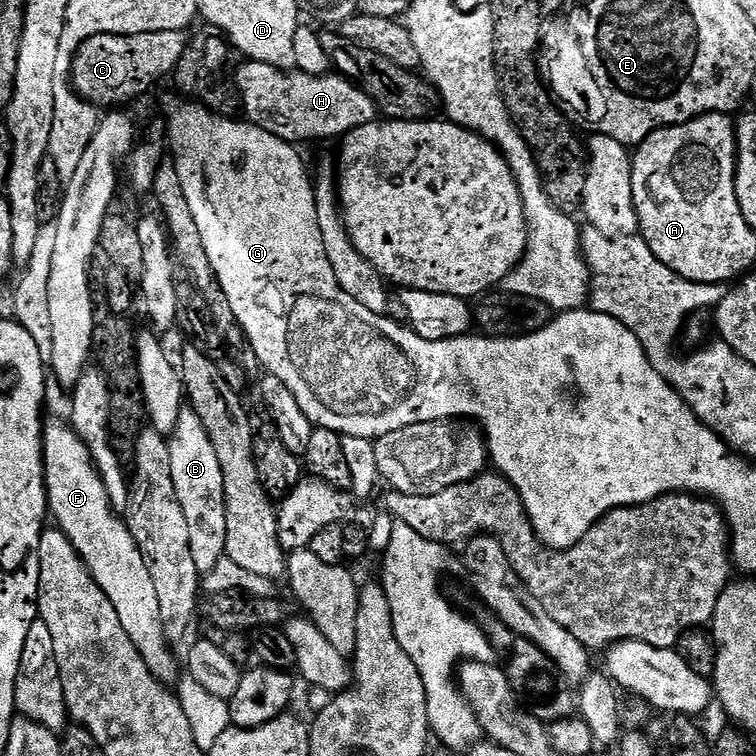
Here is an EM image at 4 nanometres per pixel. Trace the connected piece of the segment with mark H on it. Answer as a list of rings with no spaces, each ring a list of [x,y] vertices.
[[[257,60],[244,62],[240,73],[235,73],[234,84],[243,115],[249,121],[263,121],[262,127],[289,142],[324,140],[327,136],[343,138],[364,124],[377,119],[376,103],[339,74],[311,76],[299,70],[285,70]]]

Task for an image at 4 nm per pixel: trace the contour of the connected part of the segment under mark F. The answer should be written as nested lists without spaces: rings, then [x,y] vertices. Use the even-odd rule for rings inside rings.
[[[67,423],[52,424],[42,432],[42,463],[44,466],[44,486],[48,490],[48,510],[51,519],[56,519],[55,527],[68,537],[68,541],[76,553],[88,567],[89,574],[98,582],[105,597],[110,601],[116,615],[122,622],[122,630],[131,636],[137,651],[144,657],[147,667],[160,668],[164,664],[163,656],[167,654],[169,643],[164,634],[164,619],[158,610],[158,594],[154,590],[154,582],[144,562],[144,555],[139,552],[134,538],[131,536],[123,519],[113,508],[106,486],[92,465],[92,456],[88,447],[77,438]]]

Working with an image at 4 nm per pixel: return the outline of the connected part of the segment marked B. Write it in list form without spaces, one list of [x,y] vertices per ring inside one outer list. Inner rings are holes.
[[[190,406],[181,407],[175,428],[168,438],[168,449],[175,496],[189,527],[190,552],[197,572],[205,574],[214,568],[225,553],[223,474],[209,434]]]

